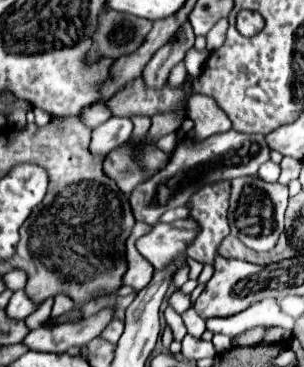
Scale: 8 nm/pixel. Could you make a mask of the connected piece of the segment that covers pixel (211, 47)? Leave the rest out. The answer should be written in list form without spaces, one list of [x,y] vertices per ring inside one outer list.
[[[220,18],[214,28],[206,34],[206,42],[208,42],[208,52],[214,52],[216,48],[220,48],[224,44],[226,38],[226,28],[228,28],[228,20]]]

